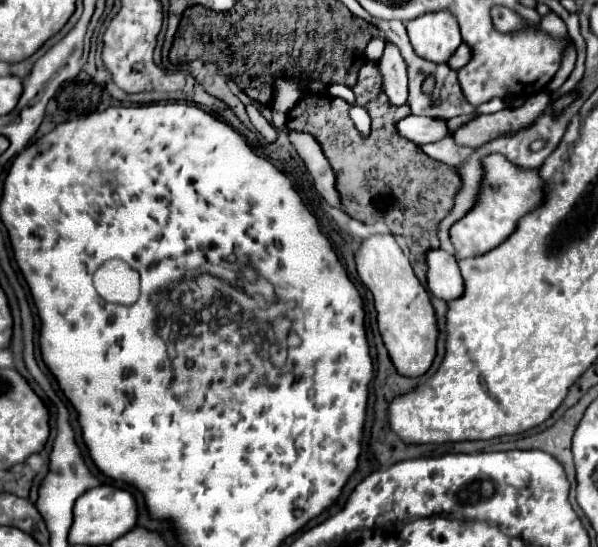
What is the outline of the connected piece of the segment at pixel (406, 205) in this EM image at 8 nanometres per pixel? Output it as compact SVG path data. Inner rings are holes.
M366 61L362 65L358 81L352 87L352 91L356 103L366 107L366 111L370 113L372 133L368 137L362 137L360 131L354 127L352 119L348 117L350 105L342 99L334 99L334 105L330 107L318 109L308 109L306 105L298 107L298 111L292 111L288 115L286 125L314 135L314 139L320 143L330 165L334 167L334 171L338 171L338 191L342 195L344 211L350 217L368 225L382 219L388 225L390 233L404 235L408 239L410 253L414 255L416 261L424 263L426 251L440 247L438 223L454 207L454 197L458 193L458 187L462 185L460 177L448 165L432 161L416 143L398 135L396 123L402 117L406 117L404 113L410 113L410 107L408 105L394 107L388 101L382 89L382 75L376 63Z

